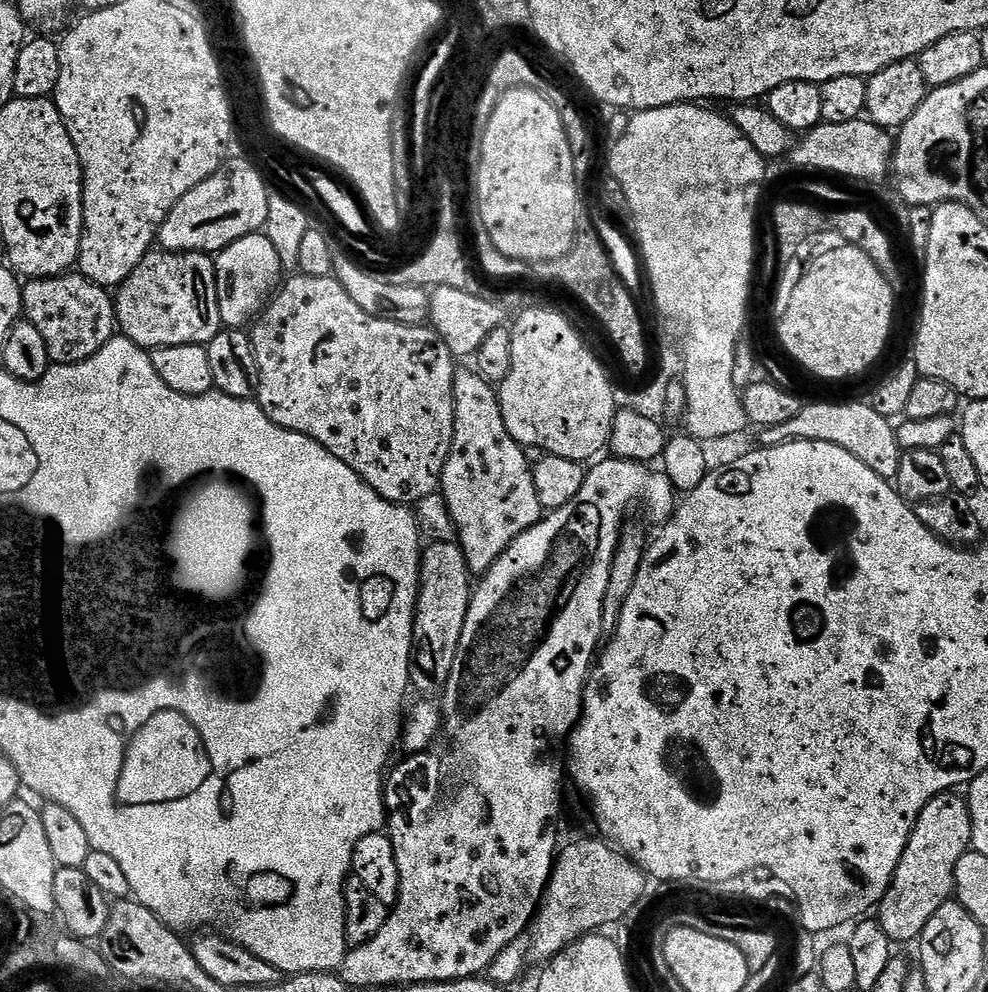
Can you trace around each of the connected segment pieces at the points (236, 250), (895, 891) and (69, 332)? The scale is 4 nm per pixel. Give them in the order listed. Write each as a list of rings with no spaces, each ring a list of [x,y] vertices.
[[[265,234],[238,238],[215,257],[218,310],[224,328],[244,328],[251,325],[264,311],[269,300],[279,289],[286,265],[279,261],[274,245]]]
[[[949,790],[935,796],[918,814],[918,822],[906,842],[906,850],[898,862],[898,870],[894,874],[888,893],[878,905],[878,919],[882,930],[897,945],[919,941],[922,930],[926,930],[926,922],[934,918],[938,909],[953,899],[956,890],[956,871],[958,860],[972,846],[972,823],[967,799],[963,795]]]
[[[65,274],[51,276],[45,280],[29,279],[23,285],[22,291],[24,293],[23,315],[38,330],[38,334],[42,334],[52,364],[77,364],[88,360],[94,354],[98,354],[98,350],[102,350],[102,346],[106,346],[106,342],[110,342],[113,336],[117,335],[116,306],[109,289],[87,280],[85,276]]]

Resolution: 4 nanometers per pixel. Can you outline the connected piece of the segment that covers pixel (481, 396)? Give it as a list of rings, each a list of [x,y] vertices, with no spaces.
[[[457,371],[454,378],[454,442],[450,446],[450,454],[446,458],[446,466],[440,475],[439,495],[444,497],[446,506],[450,512],[452,526],[454,529],[455,539],[461,548],[464,549],[464,557],[468,563],[468,569],[474,574],[483,574],[494,566],[494,562],[502,555],[509,546],[514,542],[514,538],[518,538],[526,530],[530,530],[530,526],[534,526],[542,519],[542,509],[538,502],[538,490],[534,490],[534,478],[532,477],[533,465],[528,464],[529,453],[520,447],[518,442],[514,442],[514,438],[510,438],[510,430],[506,430],[506,422],[502,422],[502,406],[497,389],[489,384],[479,371],[472,372]]]

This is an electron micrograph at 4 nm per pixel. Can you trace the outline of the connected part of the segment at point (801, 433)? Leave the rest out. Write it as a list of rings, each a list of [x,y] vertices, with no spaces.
[[[864,402],[864,404],[805,403],[798,410],[798,414],[794,414],[794,418],[790,418],[790,422],[782,422],[782,426],[763,429],[759,435],[759,443],[765,448],[788,444],[791,440],[830,442],[834,446],[842,446],[842,450],[850,450],[850,454],[854,454],[854,458],[858,458],[858,462],[866,462],[866,466],[870,466],[870,470],[874,470],[874,474],[878,474],[883,480],[889,482],[895,481],[902,455],[902,449],[896,437],[896,424],[889,417],[878,414],[878,410],[874,410],[871,403],[868,402]]]

